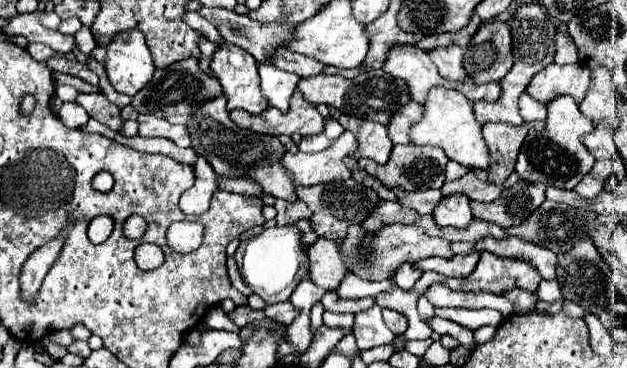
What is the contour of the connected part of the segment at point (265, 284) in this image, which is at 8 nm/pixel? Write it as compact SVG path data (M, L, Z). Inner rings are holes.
M295 225L265 229L261 235L241 243L241 247L235 251L235 259L243 281L253 289L253 293L263 297L267 305L287 301L297 283L309 273L309 259L301 245L301 233L295 229Z

